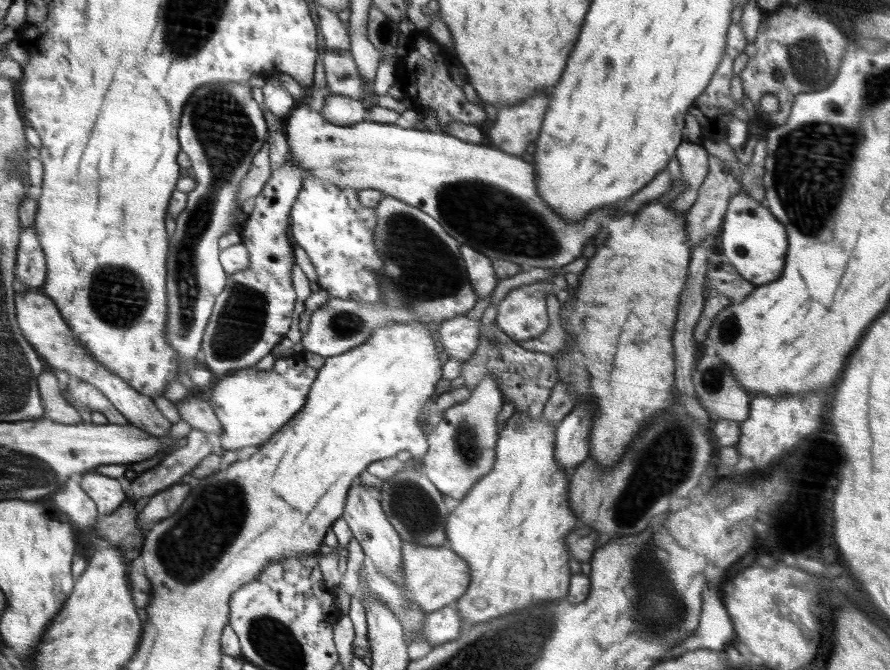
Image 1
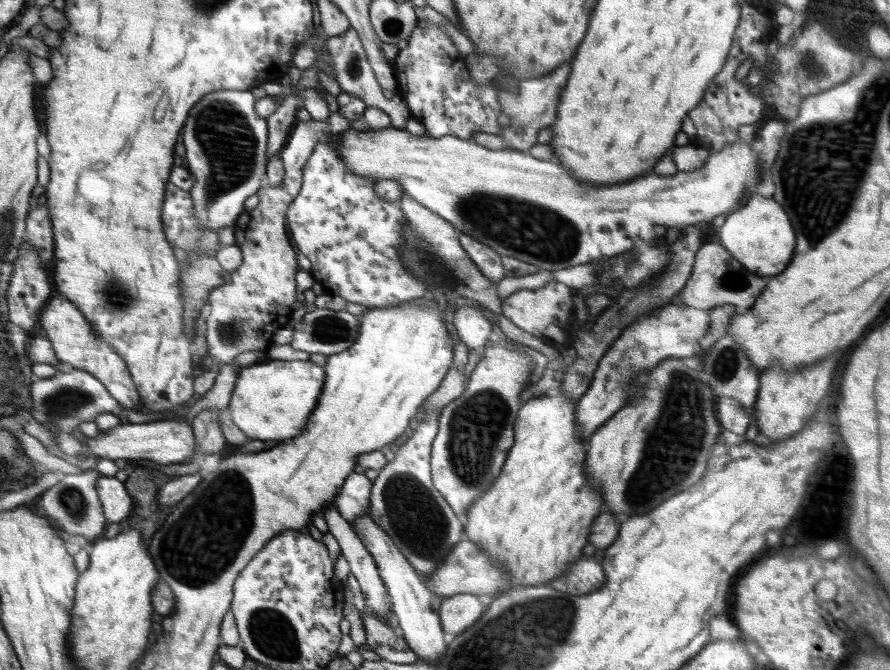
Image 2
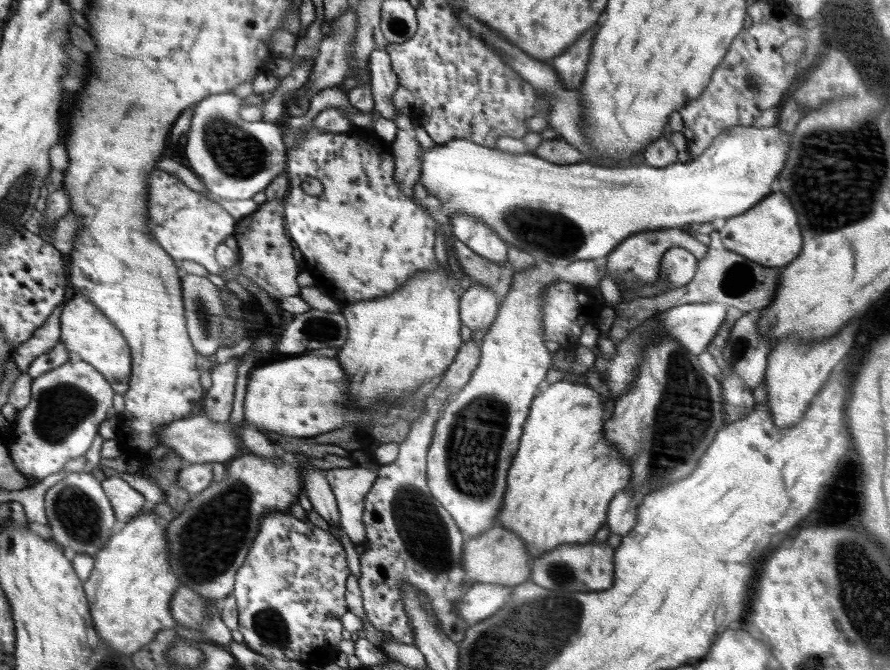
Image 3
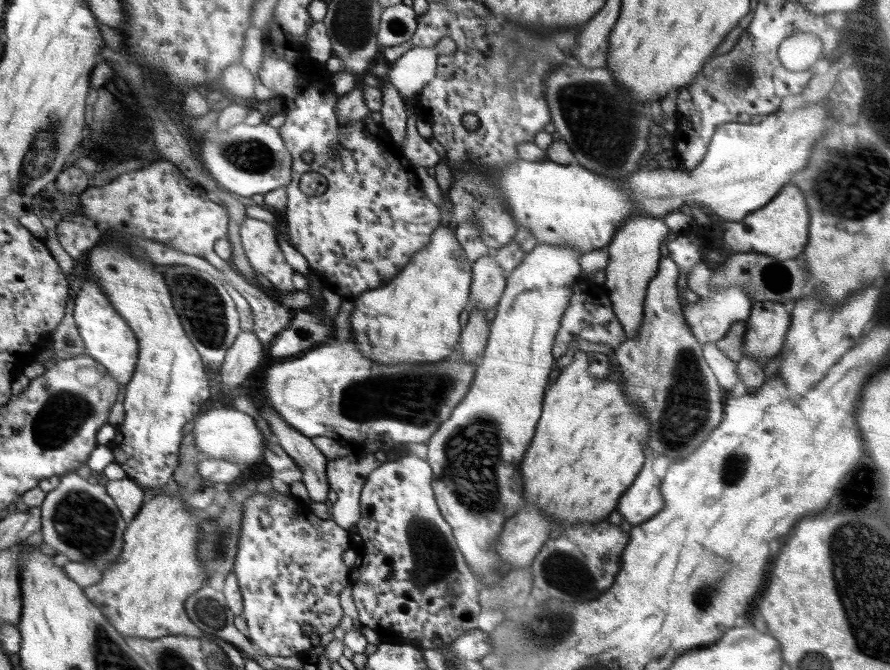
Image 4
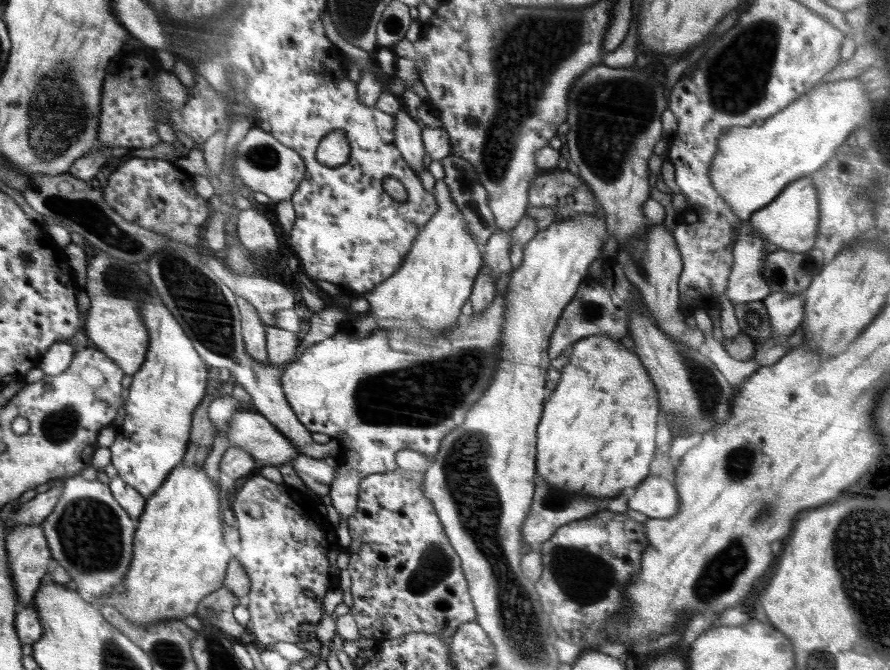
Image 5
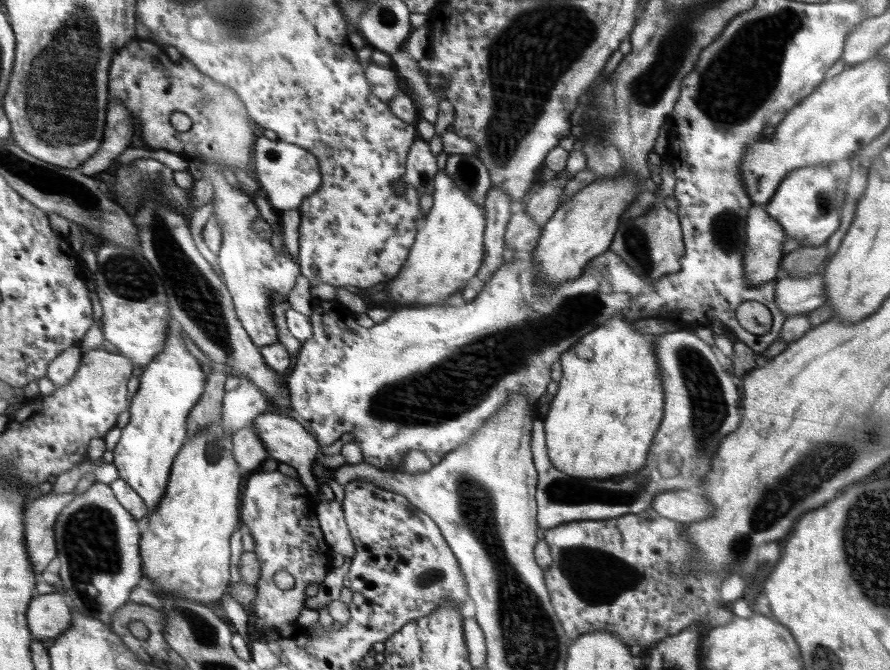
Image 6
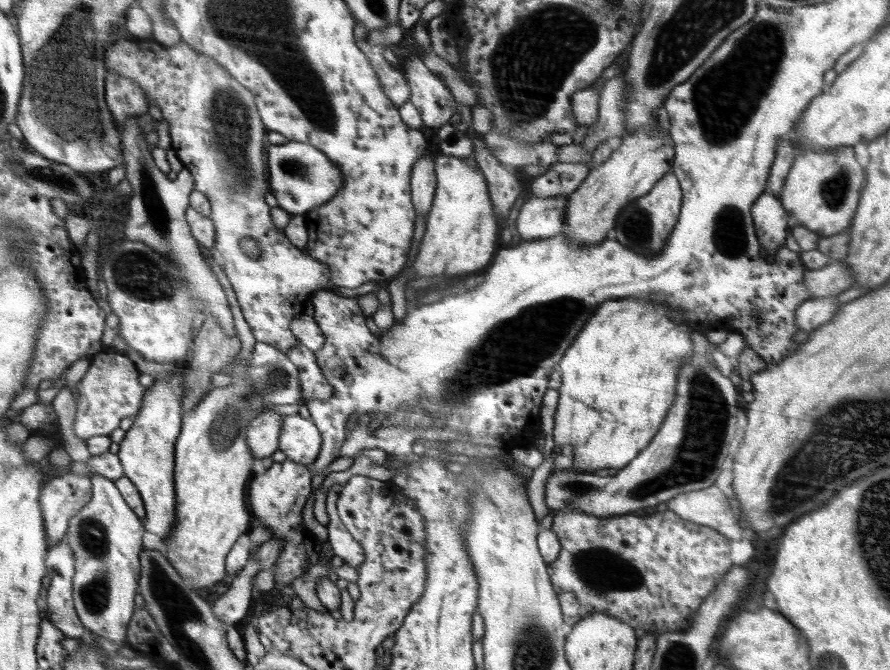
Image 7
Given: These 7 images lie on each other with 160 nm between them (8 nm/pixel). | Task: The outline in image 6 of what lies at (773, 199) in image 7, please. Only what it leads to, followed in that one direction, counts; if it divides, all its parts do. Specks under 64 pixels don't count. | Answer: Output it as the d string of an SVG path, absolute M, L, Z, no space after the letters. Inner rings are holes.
M752 204L747 216L747 244L743 270L749 286L761 286L777 278L778 263L784 252L785 231L765 211L765 206Z

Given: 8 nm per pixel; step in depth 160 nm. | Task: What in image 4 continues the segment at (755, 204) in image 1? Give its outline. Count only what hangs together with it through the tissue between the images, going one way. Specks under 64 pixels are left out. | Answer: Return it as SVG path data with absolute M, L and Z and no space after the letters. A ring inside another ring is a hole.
M784 185L782 190L761 209L748 213L741 221L725 221L721 234L722 246L727 252L758 253L778 260L798 257L809 239L810 215L802 192L796 186Z

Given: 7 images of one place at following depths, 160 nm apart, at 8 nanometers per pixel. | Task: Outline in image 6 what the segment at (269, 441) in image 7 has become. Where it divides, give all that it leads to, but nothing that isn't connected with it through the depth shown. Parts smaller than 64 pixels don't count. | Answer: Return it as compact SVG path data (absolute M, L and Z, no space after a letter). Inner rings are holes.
M252 424L236 431L232 439L235 458L238 464L241 464L241 470L246 474L259 471L268 459L268 453L260 437L255 434Z

